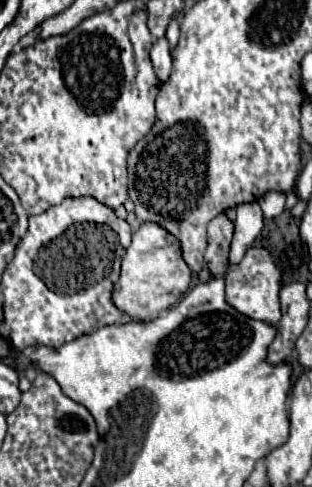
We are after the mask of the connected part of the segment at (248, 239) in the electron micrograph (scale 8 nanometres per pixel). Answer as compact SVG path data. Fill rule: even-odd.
M257 202L239 204L235 218L235 236L231 242L231 262L239 262L245 250L255 242L255 238L263 230L263 212Z

